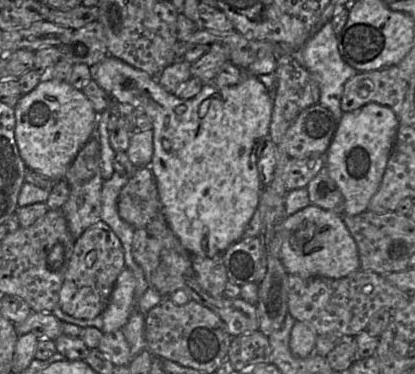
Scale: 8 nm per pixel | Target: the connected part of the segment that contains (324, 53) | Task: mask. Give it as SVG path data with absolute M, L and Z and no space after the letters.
M331 22L324 24L305 43L301 51L294 51L291 56L303 65L317 82L320 91L319 103L332 112L337 125L342 118L341 97L345 82L356 75L358 71L348 65L341 57L338 50L337 35Z

